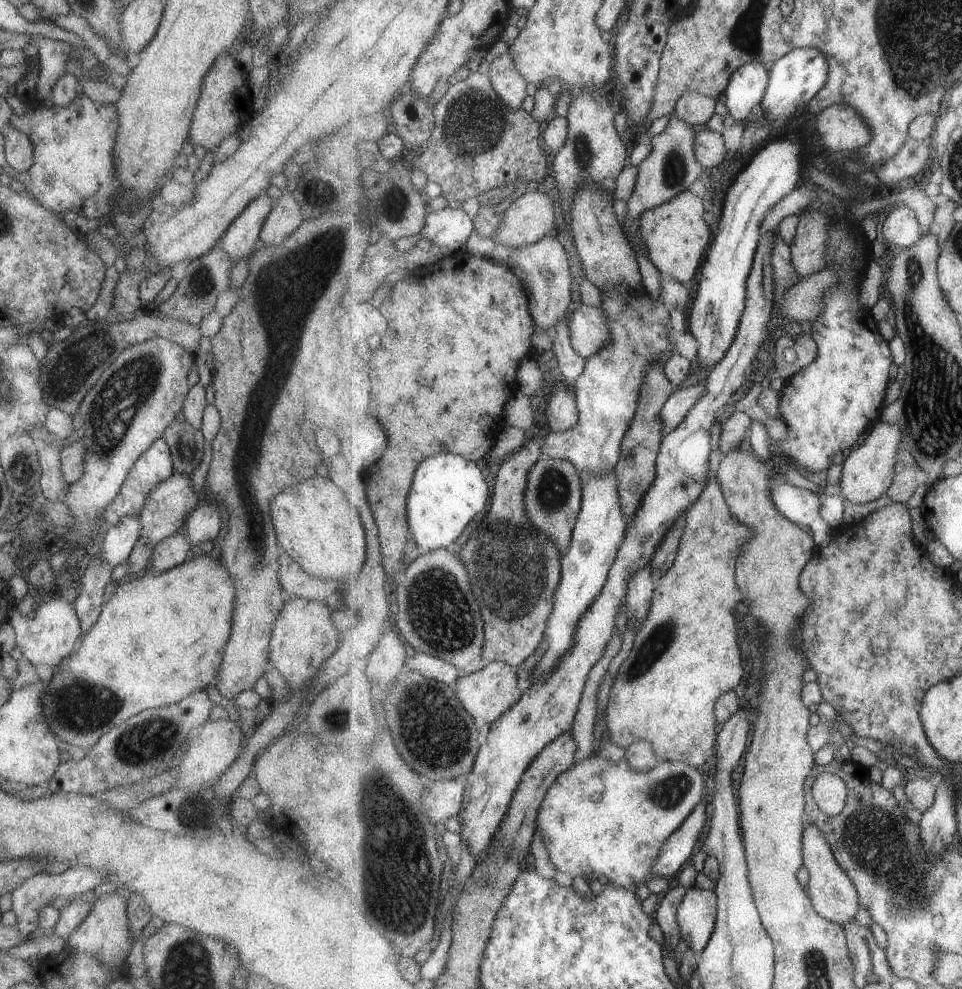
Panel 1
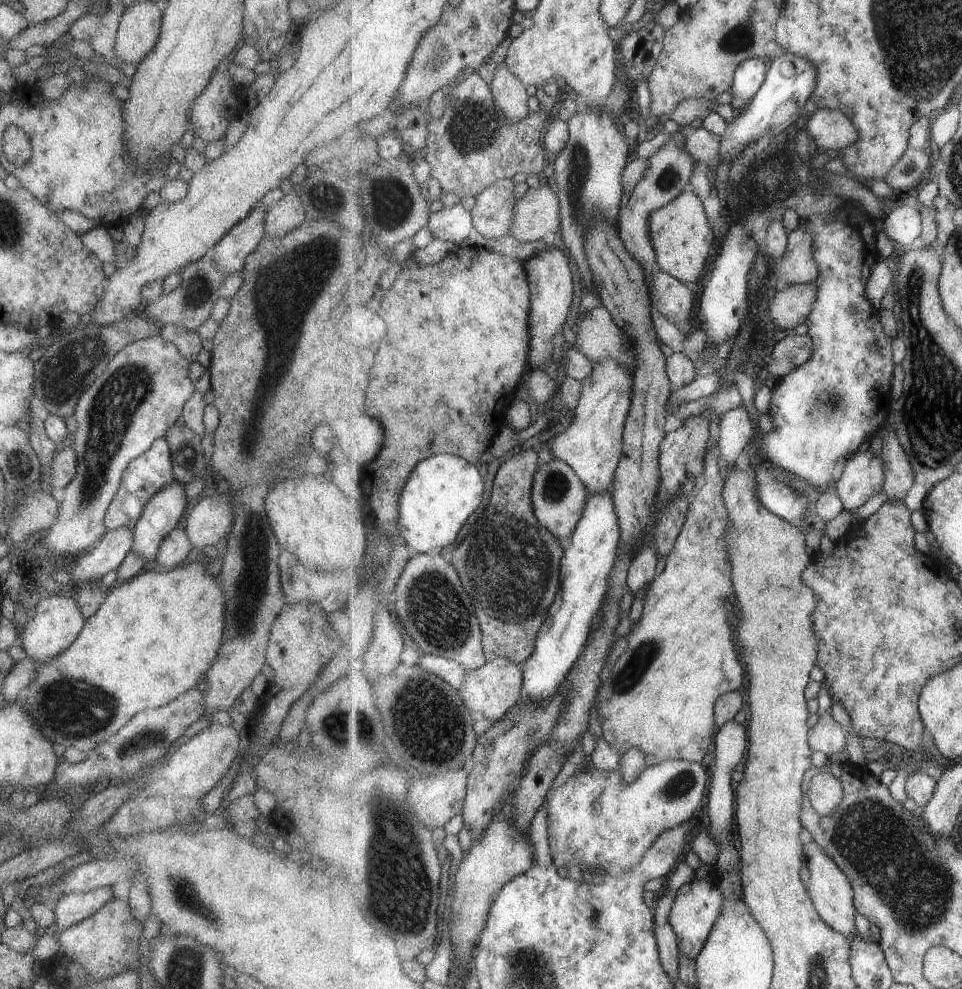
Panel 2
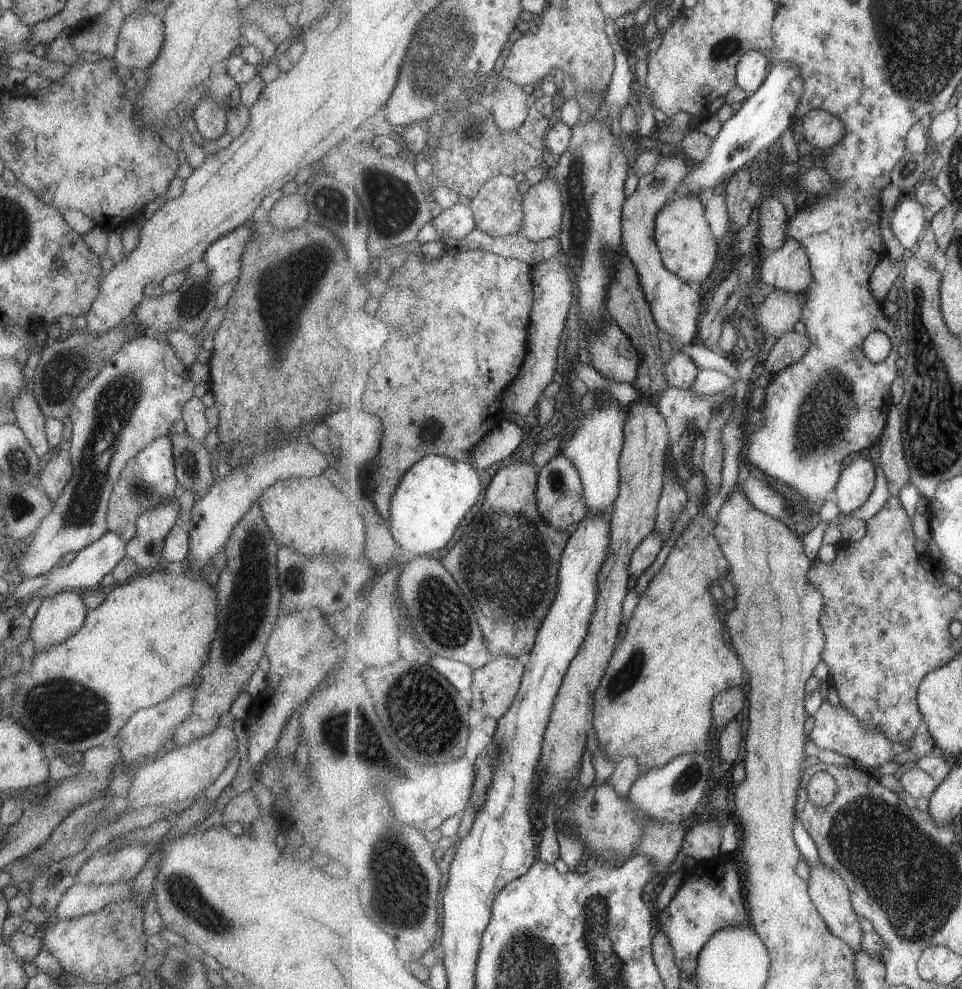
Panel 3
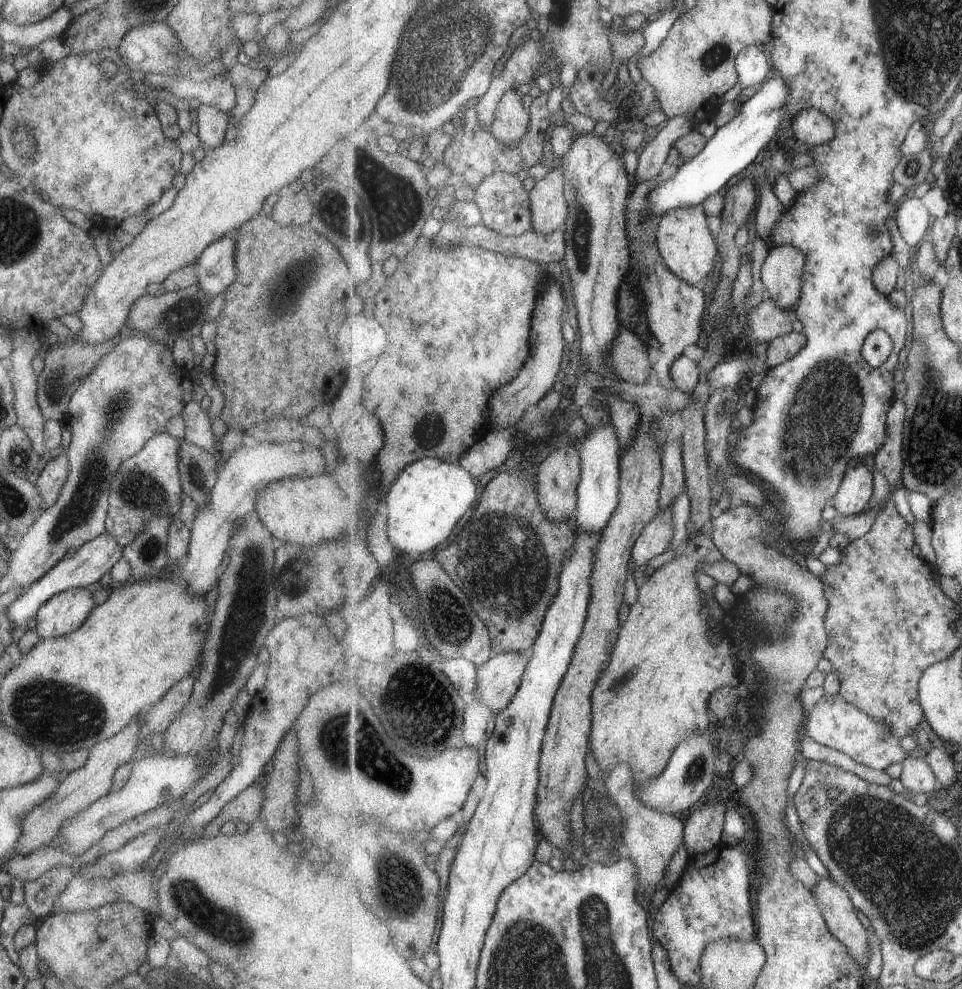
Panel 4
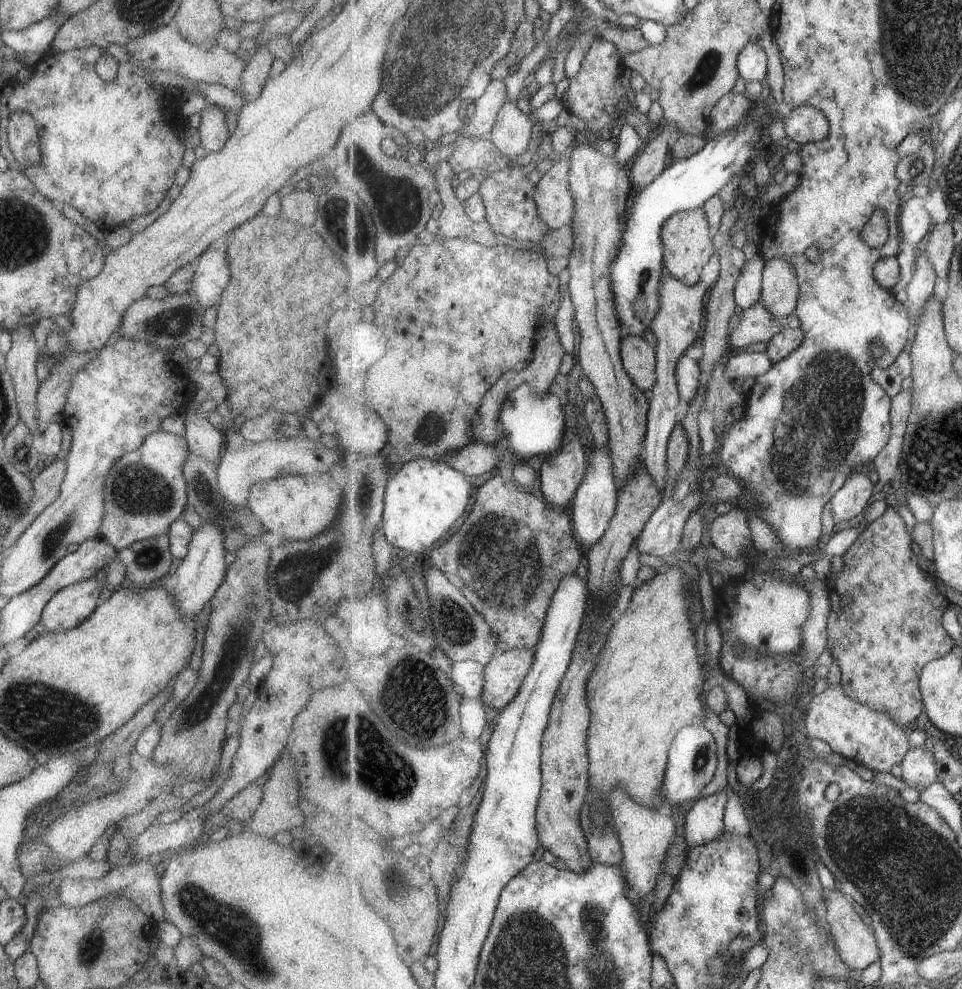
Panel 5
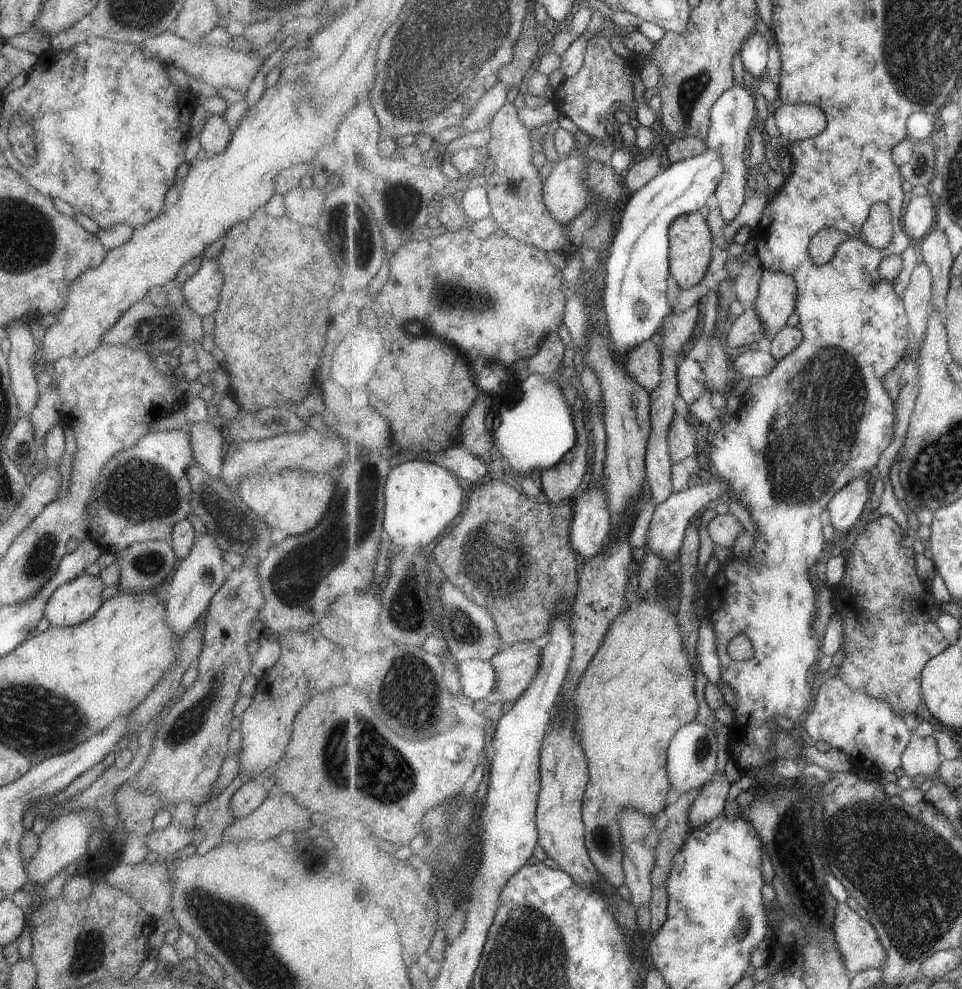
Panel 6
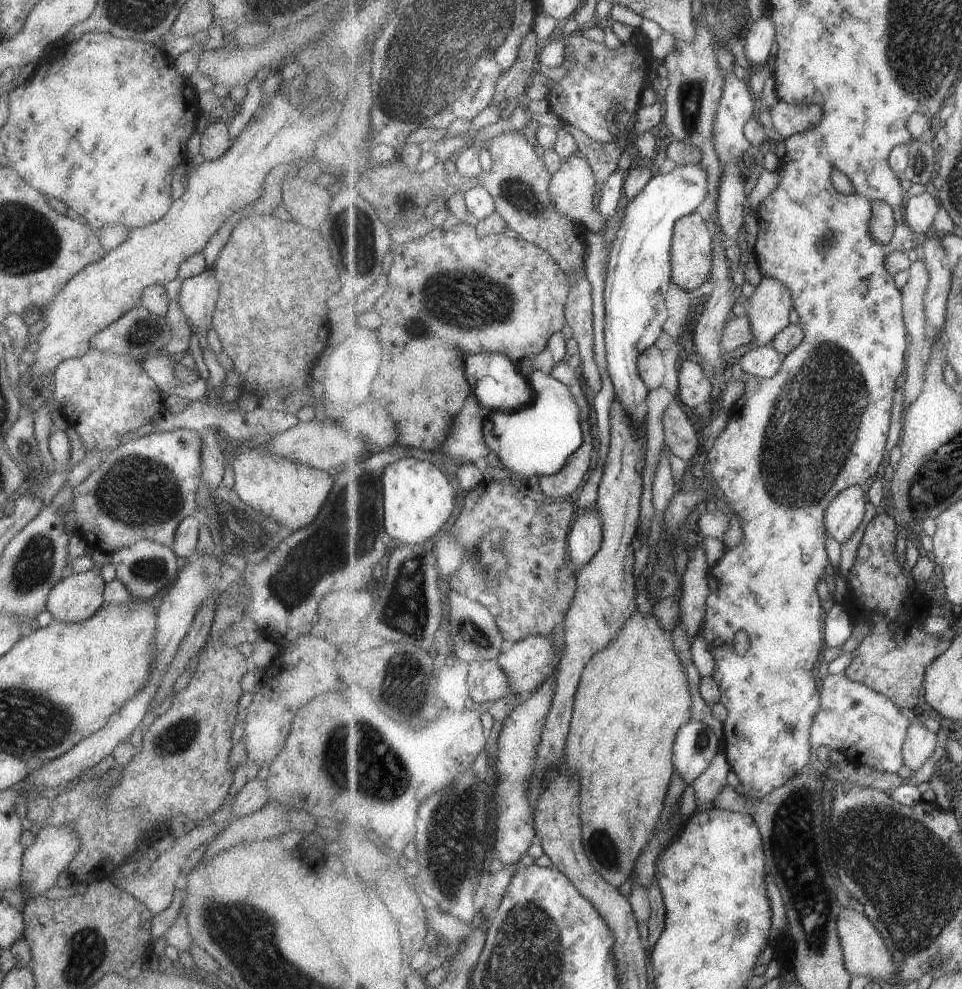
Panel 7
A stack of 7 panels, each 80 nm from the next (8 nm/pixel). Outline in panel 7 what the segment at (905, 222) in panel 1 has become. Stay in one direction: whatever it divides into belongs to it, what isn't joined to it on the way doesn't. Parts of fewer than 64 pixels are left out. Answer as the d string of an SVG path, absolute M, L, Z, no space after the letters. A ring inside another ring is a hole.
M929 192L911 197L907 203L906 219L917 236L923 236L931 230L939 202Z

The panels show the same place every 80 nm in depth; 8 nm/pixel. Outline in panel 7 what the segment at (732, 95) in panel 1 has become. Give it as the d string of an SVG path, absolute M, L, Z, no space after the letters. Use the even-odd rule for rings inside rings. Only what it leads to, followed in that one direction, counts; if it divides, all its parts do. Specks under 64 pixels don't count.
M771 17L751 21L747 28L744 54L755 67L763 67L776 41L777 26Z

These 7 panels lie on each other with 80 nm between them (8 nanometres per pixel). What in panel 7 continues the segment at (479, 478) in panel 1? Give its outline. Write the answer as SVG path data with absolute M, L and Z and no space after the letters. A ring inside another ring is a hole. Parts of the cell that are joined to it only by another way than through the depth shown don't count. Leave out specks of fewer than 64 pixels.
M411 453L390 464L383 480L385 528L390 542L405 545L427 543L453 516L459 490L449 482L445 469L439 464Z

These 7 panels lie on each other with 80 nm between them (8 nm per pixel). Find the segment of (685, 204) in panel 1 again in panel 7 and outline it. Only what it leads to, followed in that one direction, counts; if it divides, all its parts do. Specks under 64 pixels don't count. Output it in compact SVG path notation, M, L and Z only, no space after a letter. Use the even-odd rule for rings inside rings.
M692 212L680 218L675 223L672 240L672 282L686 291L698 289L705 282L705 278L712 274L713 244L715 232L712 224L705 222L705 218L699 212Z

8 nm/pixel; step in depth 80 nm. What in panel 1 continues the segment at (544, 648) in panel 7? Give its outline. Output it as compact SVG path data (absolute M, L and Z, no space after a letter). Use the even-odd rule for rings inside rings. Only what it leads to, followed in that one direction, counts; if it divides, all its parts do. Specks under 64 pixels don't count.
M493 661L480 671L463 675L457 679L456 694L464 707L479 720L490 725L514 706L523 695L524 686L520 683L515 667L503 661Z

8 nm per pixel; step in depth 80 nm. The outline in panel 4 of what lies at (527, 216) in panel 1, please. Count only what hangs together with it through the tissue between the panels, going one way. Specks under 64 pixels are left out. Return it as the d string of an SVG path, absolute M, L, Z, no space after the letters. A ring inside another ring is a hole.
M559 164L552 172L548 172L542 179L539 179L530 191L530 209L532 225L536 233L542 235L551 234L553 231L564 228L570 206L565 196L564 168Z

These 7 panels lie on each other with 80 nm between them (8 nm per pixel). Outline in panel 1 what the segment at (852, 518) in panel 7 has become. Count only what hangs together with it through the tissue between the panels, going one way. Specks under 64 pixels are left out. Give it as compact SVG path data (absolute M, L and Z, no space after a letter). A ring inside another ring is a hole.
M880 420L862 445L846 453L838 493L847 500L865 504L887 494L896 477L896 461L903 440L903 428Z

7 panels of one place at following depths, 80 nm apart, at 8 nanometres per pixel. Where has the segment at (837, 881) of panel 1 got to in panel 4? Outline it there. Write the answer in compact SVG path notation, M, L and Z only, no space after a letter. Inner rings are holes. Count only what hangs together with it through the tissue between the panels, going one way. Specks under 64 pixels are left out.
M820 877L813 892L831 932L847 945L851 956L865 968L872 953L868 943L870 932L859 920L858 908L850 892L829 877Z

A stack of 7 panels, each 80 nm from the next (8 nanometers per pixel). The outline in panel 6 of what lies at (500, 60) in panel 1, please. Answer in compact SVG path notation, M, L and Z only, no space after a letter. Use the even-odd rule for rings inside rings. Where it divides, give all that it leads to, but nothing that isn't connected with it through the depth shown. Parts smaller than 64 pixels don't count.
M506 102L492 118L489 126L491 138L487 146L496 164L487 173L486 189L491 203L490 216L498 222L500 232L509 237L515 237L521 242L535 245L541 250L567 254L564 248L568 243L565 236L565 225L555 220L543 198L544 182L540 168L533 164L533 144L531 137L534 130L530 129L519 116L513 103Z

